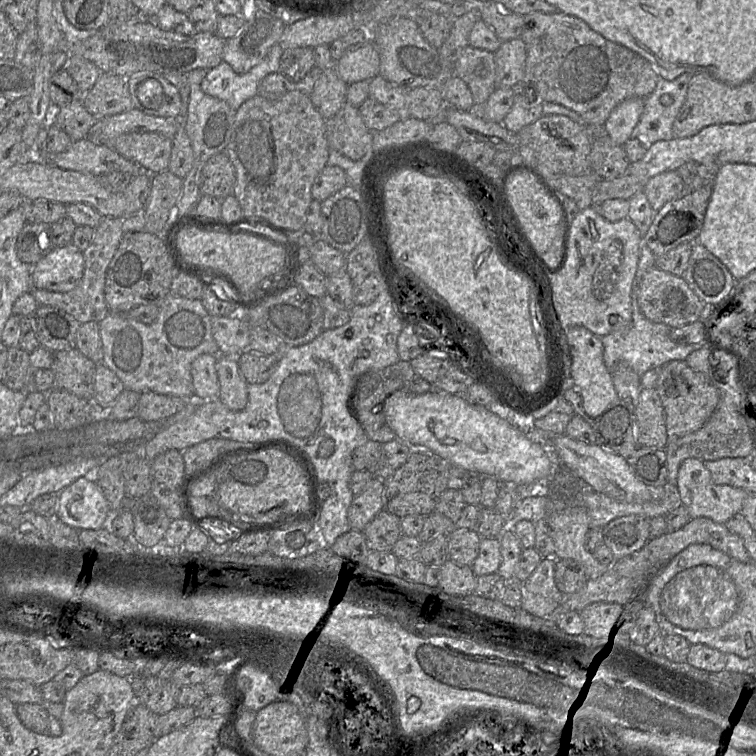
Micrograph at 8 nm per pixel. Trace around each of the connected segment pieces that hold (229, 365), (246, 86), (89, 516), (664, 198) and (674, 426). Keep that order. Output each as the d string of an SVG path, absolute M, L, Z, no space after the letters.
M218 355L216 370L219 380L217 398L231 410L244 409L248 402L248 383L240 373L236 356Z
M275 44L259 64L243 74L236 73L222 60L219 65L207 70L201 89L205 94L223 100L233 110L237 110L257 94L259 82L266 75L279 71L283 51L281 45Z
M80 477L58 494L56 518L74 529L99 529L111 517L112 507L93 480Z
M676 170L665 171L650 178L644 185L645 193L652 209L658 211L665 203L677 199L687 190Z
M673 360L662 365L658 369L655 390L664 408L668 442L700 429L719 403L719 390L711 379L706 374L690 368L685 360Z

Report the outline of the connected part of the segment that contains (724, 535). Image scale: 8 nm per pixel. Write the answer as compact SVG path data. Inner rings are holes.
M694 518L681 529L649 540L641 550L623 559L617 559L603 575L596 579L587 579L583 587L574 594L563 595L562 603L558 606L557 612L579 613L588 605L597 602L618 604L619 606L642 604L644 600L646 601L648 583L677 554L692 544L707 544L736 561L751 562L743 540L731 532L726 524L715 523L707 518Z

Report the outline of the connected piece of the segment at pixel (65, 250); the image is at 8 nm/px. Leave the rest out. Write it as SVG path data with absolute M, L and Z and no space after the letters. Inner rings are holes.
M71 244L54 247L31 266L31 287L52 292L68 292L74 289L83 276L82 252Z

